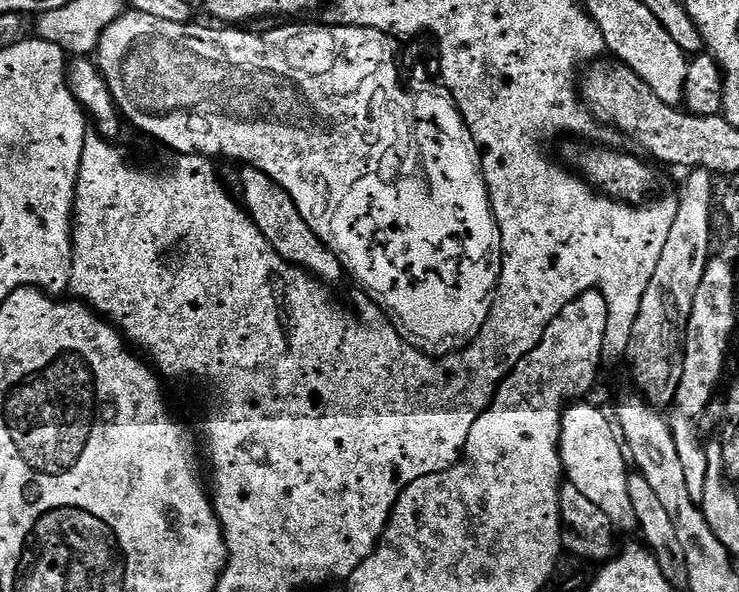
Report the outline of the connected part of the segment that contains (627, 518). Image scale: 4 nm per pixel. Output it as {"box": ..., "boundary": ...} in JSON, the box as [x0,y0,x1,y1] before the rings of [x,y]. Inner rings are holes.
{"box":[560,402,636,529],"boundary":[[[576,402],[565,407],[564,417],[560,423],[560,457],[564,463],[564,475],[567,483],[578,486],[578,490],[582,490],[582,495],[597,504],[617,529],[635,529],[636,515],[634,506],[630,506],[628,485],[630,464],[626,459],[625,449],[618,439],[613,421],[611,424],[602,409],[588,403]]]}

